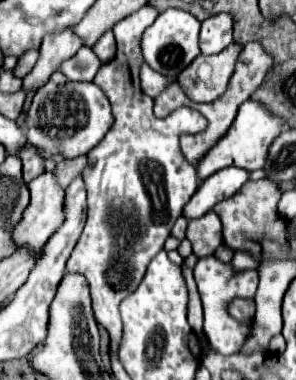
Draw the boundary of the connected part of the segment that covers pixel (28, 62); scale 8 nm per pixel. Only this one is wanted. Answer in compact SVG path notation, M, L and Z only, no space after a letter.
M28 49L20 59L18 59L18 65L16 65L16 73L20 73L20 77L24 77L36 63L36 59L40 57L40 51L38 49Z

